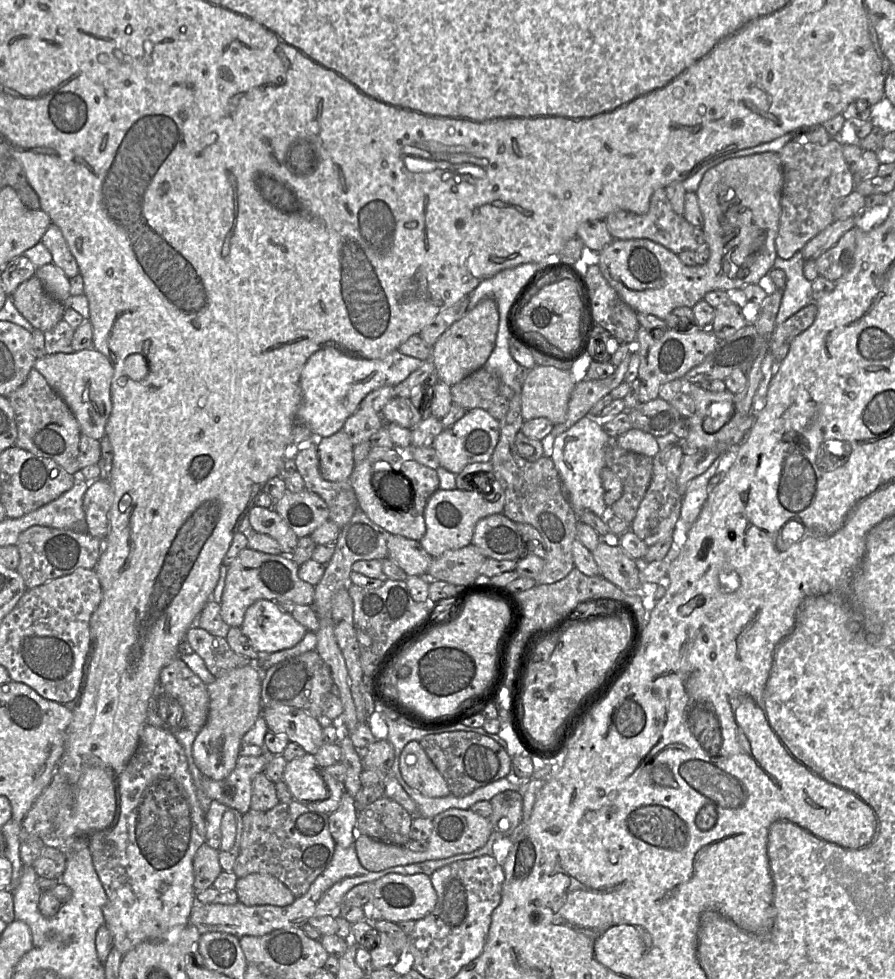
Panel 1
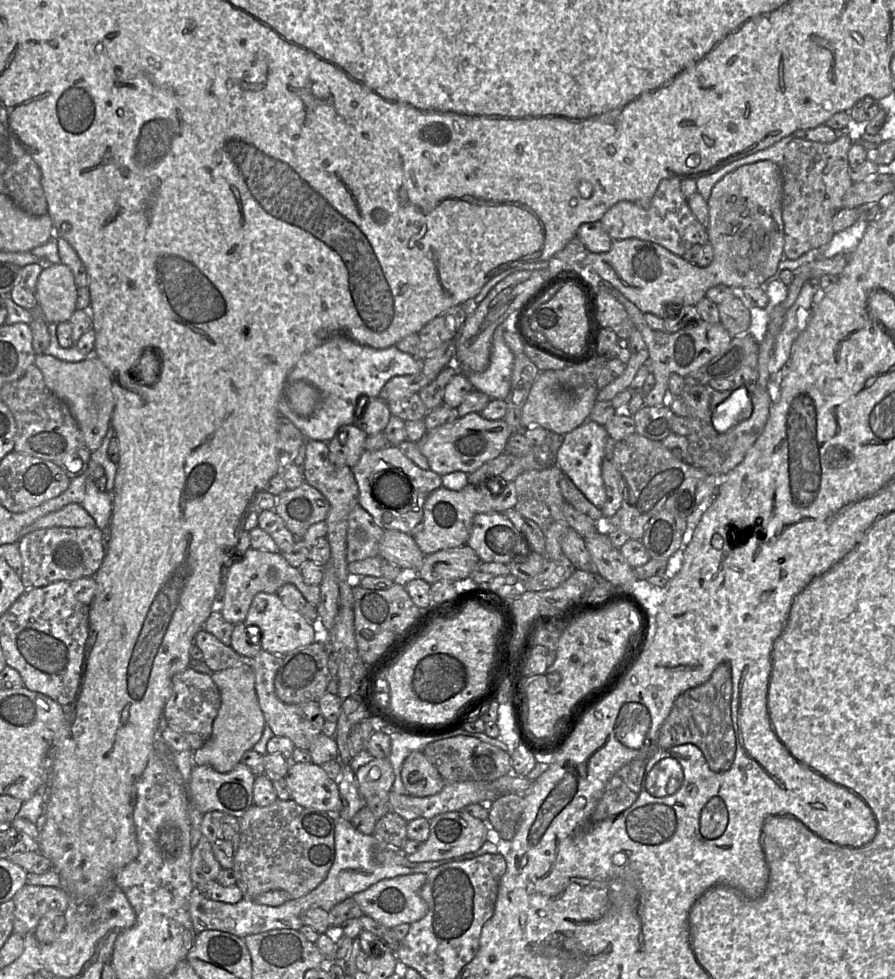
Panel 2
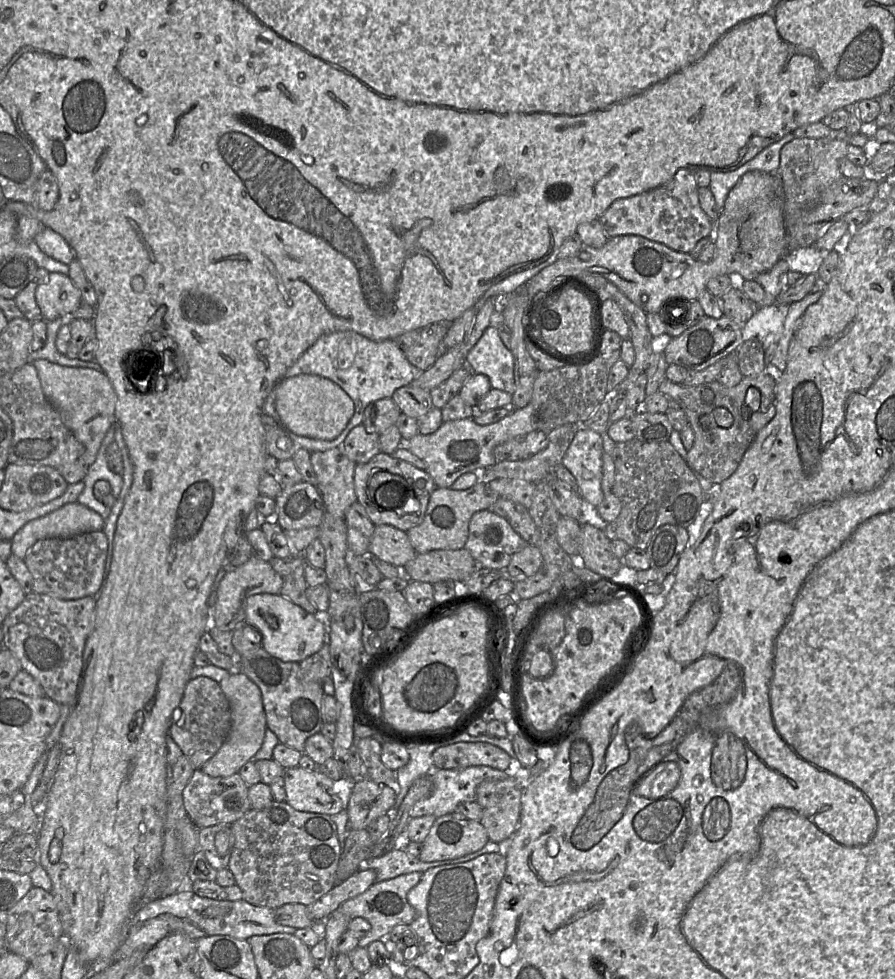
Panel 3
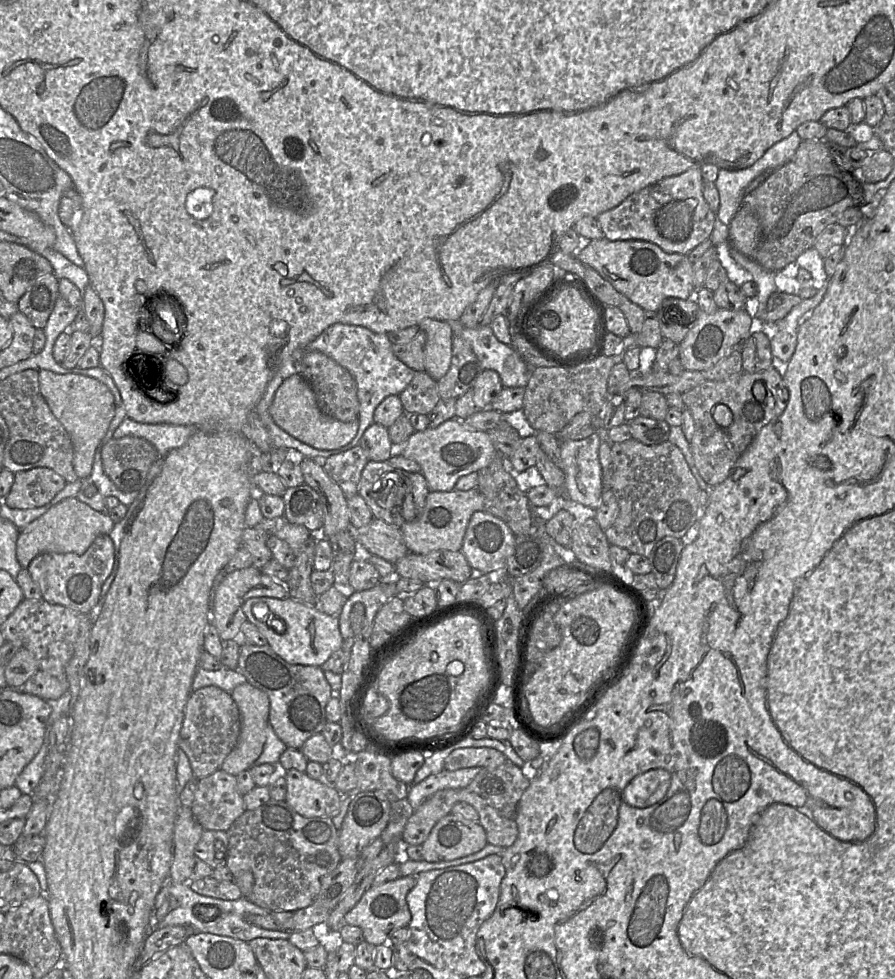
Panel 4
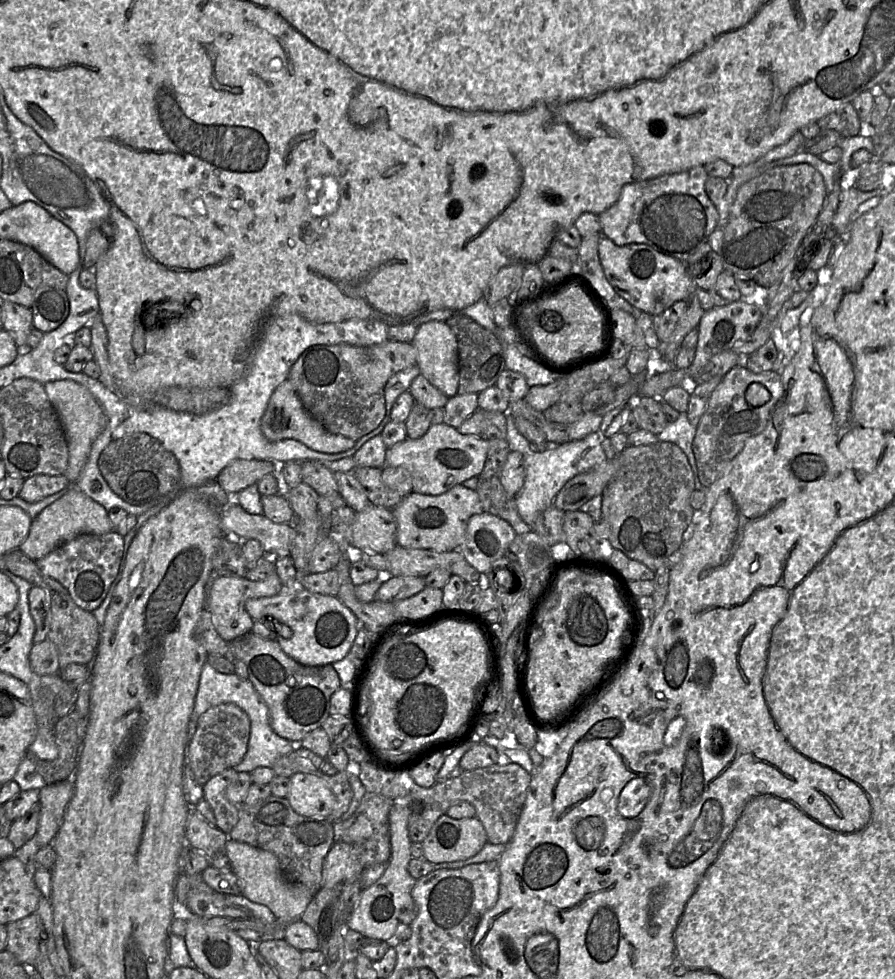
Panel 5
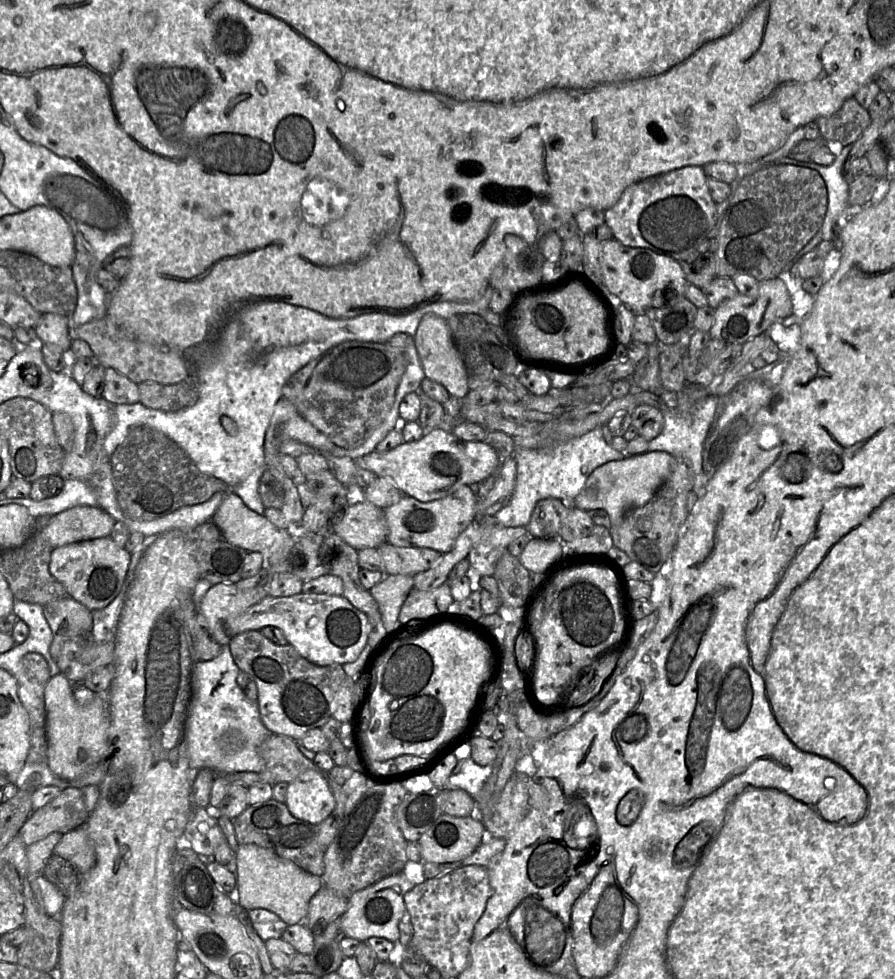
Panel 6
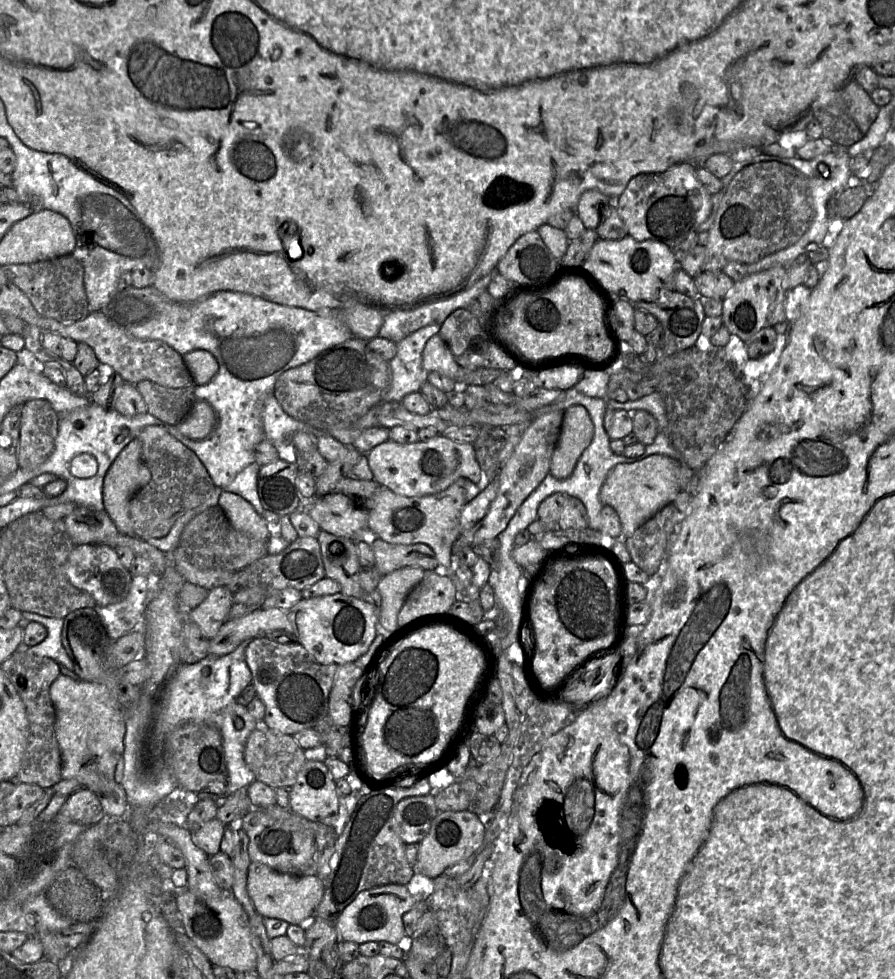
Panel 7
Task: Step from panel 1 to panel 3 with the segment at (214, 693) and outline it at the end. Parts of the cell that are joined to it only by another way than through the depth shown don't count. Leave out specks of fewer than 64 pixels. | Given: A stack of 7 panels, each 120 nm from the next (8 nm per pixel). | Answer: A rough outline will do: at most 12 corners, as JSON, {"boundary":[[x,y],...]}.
{"boundary":[[240,670],[219,685],[231,729],[200,768],[211,777],[238,773],[268,728],[261,691]]}

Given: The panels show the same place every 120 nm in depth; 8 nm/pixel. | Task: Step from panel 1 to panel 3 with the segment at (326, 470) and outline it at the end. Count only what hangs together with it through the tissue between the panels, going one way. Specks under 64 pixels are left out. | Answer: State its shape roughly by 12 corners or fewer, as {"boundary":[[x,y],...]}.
{"boundary":[[361,423],[342,444],[355,463],[366,463],[381,452],[379,434]]}

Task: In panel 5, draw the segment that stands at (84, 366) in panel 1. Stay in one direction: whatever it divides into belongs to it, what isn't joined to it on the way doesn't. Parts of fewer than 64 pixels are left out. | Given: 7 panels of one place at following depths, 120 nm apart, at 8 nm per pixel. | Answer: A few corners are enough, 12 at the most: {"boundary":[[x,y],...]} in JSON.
{"boundary":[[73,380],[43,387],[67,440],[65,476],[76,482],[107,416]]}

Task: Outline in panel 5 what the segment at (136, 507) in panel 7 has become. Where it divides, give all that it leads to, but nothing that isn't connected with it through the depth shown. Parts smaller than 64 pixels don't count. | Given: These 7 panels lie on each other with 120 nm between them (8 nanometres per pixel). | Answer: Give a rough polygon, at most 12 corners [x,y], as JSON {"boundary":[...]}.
{"boundary":[[147,433],[112,440],[99,469],[147,510],[186,489],[175,456]]}

